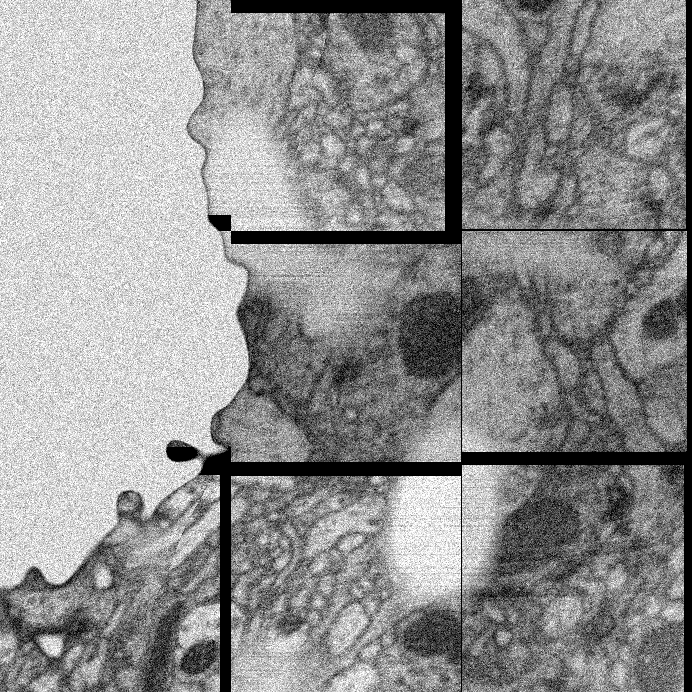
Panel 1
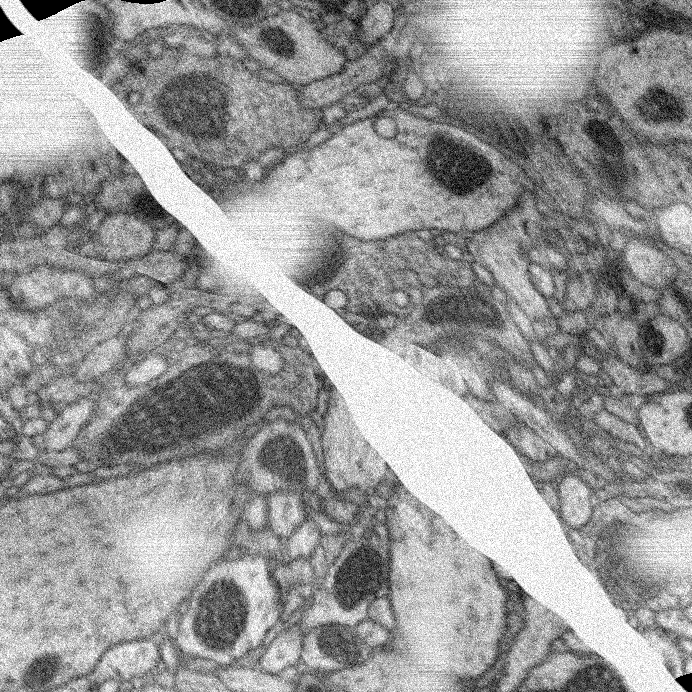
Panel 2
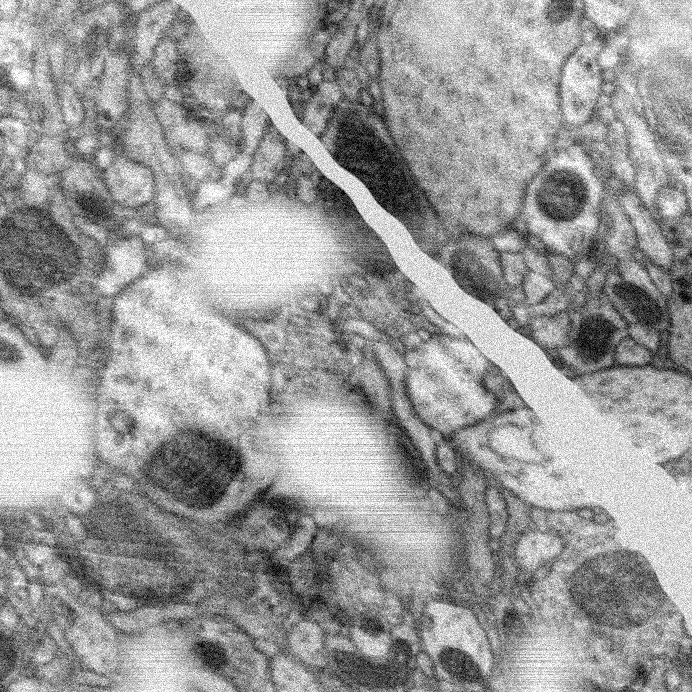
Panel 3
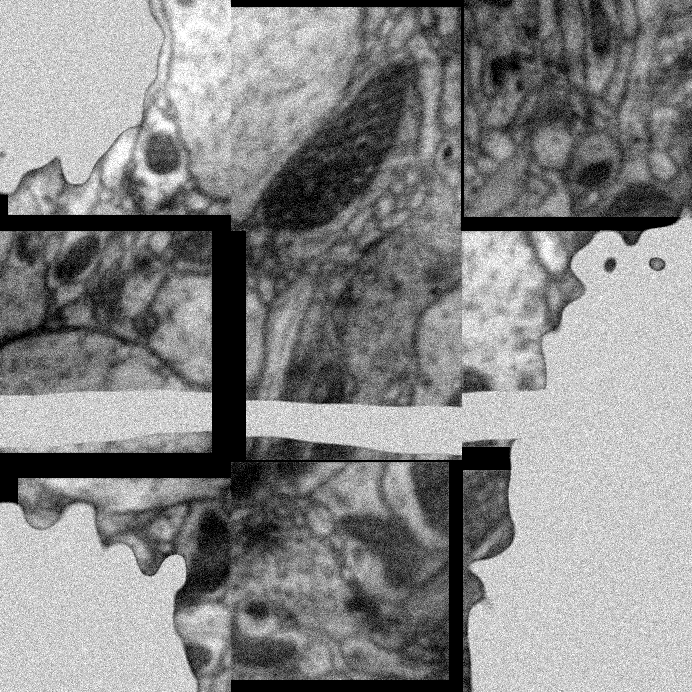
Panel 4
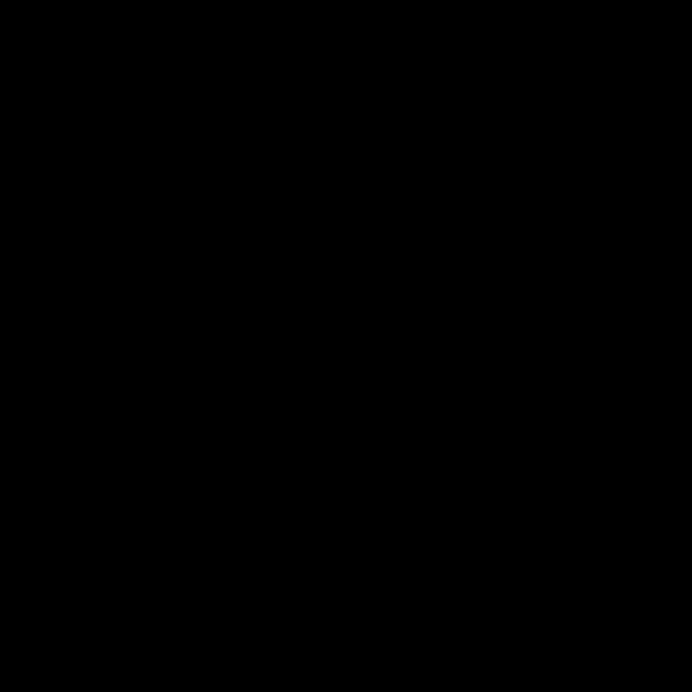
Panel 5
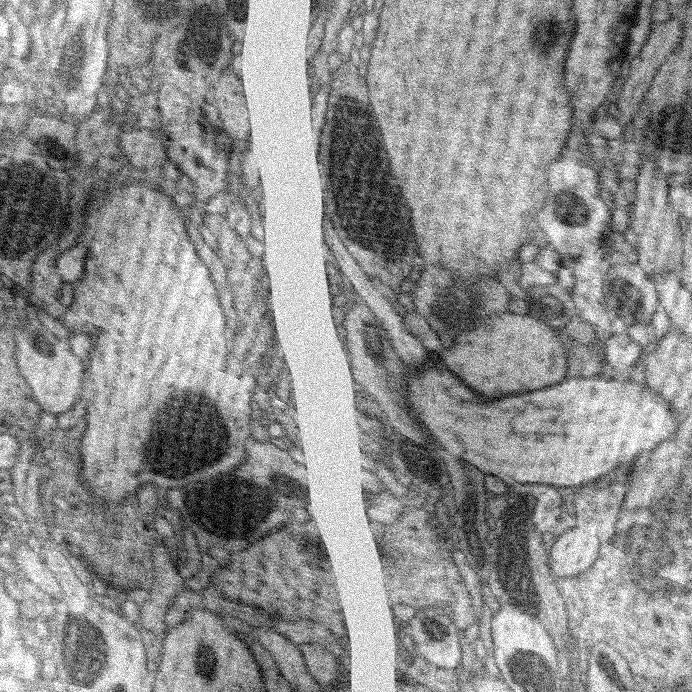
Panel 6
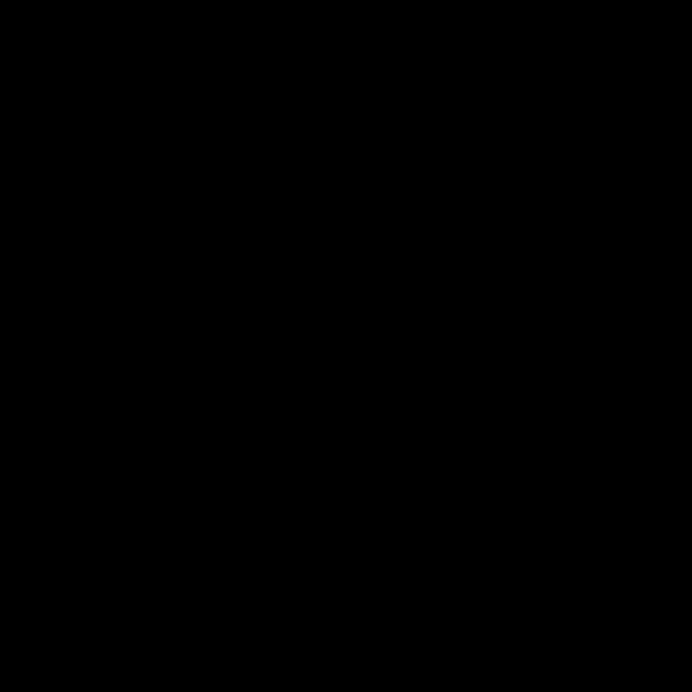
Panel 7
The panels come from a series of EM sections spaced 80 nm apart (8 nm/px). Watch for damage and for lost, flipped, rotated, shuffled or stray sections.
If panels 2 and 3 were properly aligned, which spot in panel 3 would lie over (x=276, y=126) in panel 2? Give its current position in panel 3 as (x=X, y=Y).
(x=82, y=319)

